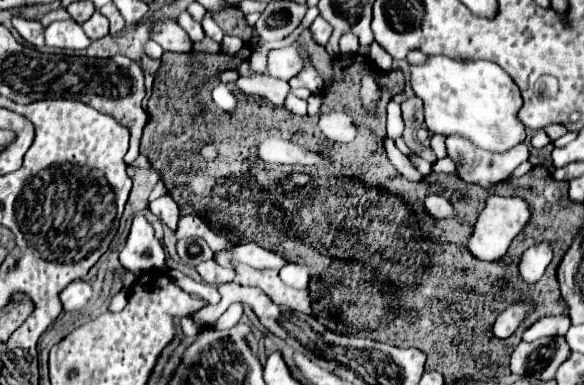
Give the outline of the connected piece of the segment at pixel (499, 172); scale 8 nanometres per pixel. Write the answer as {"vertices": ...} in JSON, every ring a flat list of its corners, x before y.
{"vertices":[[450,135,446,138,447,153,450,155,450,159,454,161,456,165,456,173,462,181,466,183,476,183,480,185,482,189,492,189,494,185,510,179,510,175,514,173,514,169,528,159,528,149,526,145,516,145,514,149,502,153,502,155,494,155,494,153,488,153,488,151,482,150,479,147,474,147,470,141,458,137,458,135]]}

